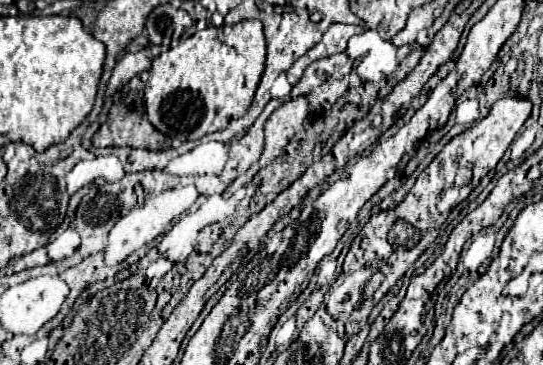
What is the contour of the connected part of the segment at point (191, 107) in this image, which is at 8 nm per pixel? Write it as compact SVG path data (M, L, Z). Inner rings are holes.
M241 20L241 22L233 24L233 26L225 26L225 24L223 24L223 26L219 26L219 28L209 26L209 28L201 30L201 32L195 32L191 38L183 40L183 42L181 42L179 46L175 46L175 48L169 48L167 52L161 52L161 54L153 60L153 66L151 66L151 70L149 70L149 80L145 82L145 108L147 108L147 118L149 118L149 122L151 122L161 134L165 134L165 136L169 136L169 138L177 138L177 140L199 140L199 138L203 138L203 136L207 136L207 134L213 134L213 132L225 128L225 126L229 124L229 120L241 118L241 116L247 112L247 108L249 108L249 104L251 104L251 100L253 100L253 94L255 94L255 90L257 90L259 78L261 78L261 74L263 74L263 68L265 68L265 36L263 36L263 24L261 24L259 20Z

